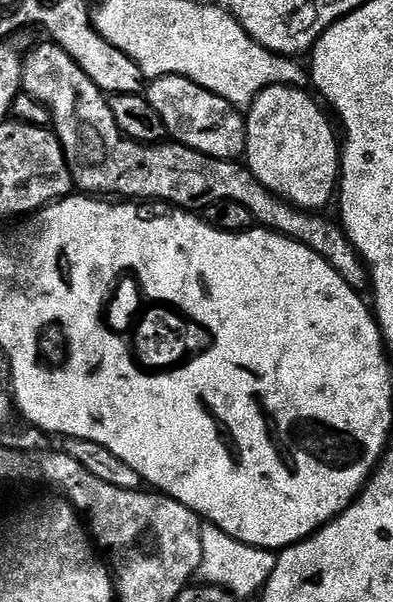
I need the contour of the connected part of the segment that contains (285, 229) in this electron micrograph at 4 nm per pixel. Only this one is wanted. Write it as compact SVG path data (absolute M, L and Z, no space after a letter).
M45 42L39 47L38 44L31 46L30 50L25 52L22 61L22 90L25 94L36 97L36 101L40 101L49 109L52 130L64 149L68 169L79 192L89 193L94 197L125 197L130 201L163 199L166 203L174 203L170 205L178 209L198 209L194 207L205 209L220 201L236 201L244 205L248 213L252 213L254 222L259 228L276 231L280 235L295 239L298 243L308 245L308 249L324 257L324 261L328 261L328 265L332 265L332 269L336 269L336 273L340 273L340 277L344 277L344 281L348 281L348 285L355 289L362 289L365 283L367 286L366 263L335 220L333 223L332 220L325 219L325 214L304 211L300 207L294 207L286 199L273 195L264 185L260 185L260 181L256 181L250 168L241 162L208 157L196 149L188 149L183 143L173 141L137 143L135 139L127 139L112 117L110 104L104 92L86 76L84 69L80 69L72 57L68 57L68 53L64 53L64 49L58 47L57 43Z

